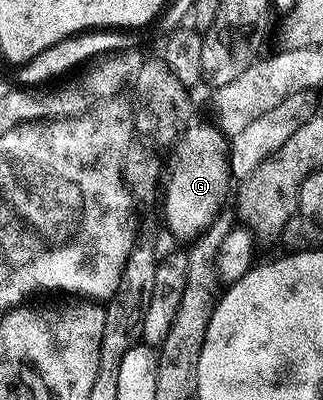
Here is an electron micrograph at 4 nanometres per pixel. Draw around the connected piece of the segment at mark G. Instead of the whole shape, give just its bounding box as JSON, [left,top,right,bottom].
[163,123,231,243]

